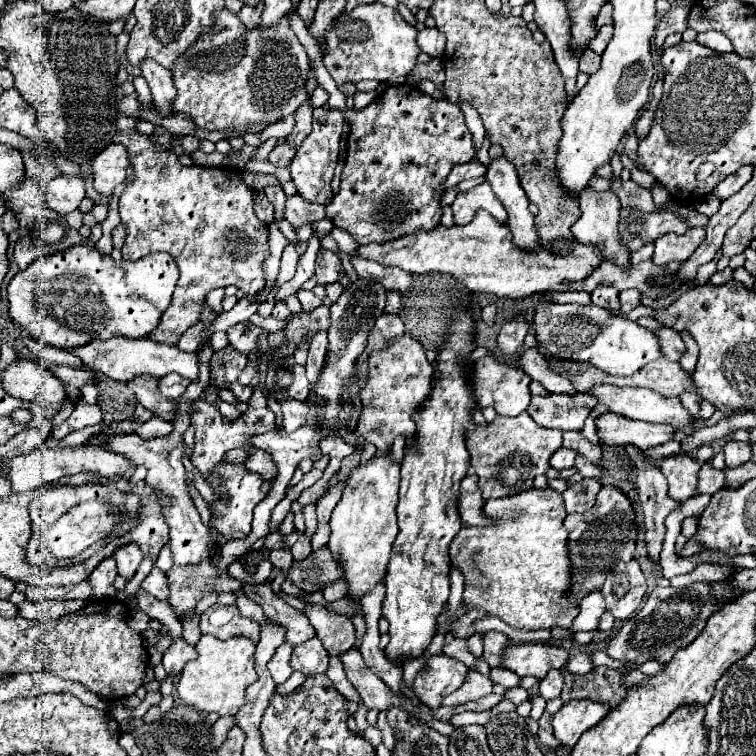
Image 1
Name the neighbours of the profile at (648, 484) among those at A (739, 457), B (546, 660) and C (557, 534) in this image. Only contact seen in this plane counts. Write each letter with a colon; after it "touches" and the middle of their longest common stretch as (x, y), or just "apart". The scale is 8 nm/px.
A: apart
B: apart
C: apart

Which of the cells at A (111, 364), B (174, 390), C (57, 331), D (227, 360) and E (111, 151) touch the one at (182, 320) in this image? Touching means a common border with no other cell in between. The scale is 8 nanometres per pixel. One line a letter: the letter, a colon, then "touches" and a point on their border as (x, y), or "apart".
A: touches (161, 342)
B: apart
C: touches (175, 281)
D: apart
E: touches (125, 148)

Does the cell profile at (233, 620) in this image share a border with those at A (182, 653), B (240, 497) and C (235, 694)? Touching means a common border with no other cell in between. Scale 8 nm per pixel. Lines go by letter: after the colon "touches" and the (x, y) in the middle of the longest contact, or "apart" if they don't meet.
A: apart
B: apart
C: touches (230, 637)

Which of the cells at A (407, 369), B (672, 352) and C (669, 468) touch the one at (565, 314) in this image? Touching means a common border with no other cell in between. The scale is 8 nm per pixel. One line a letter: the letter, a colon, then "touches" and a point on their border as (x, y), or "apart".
A: apart
B: touches (658, 343)
C: apart

